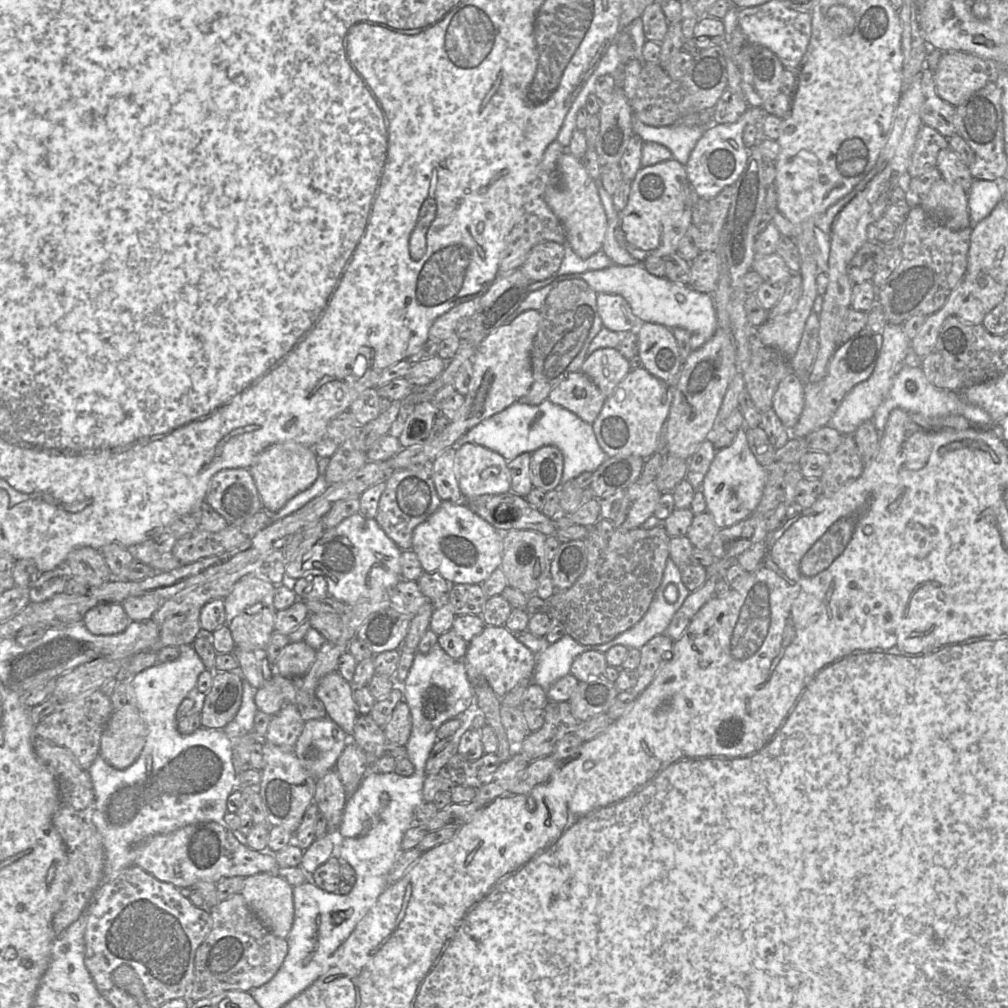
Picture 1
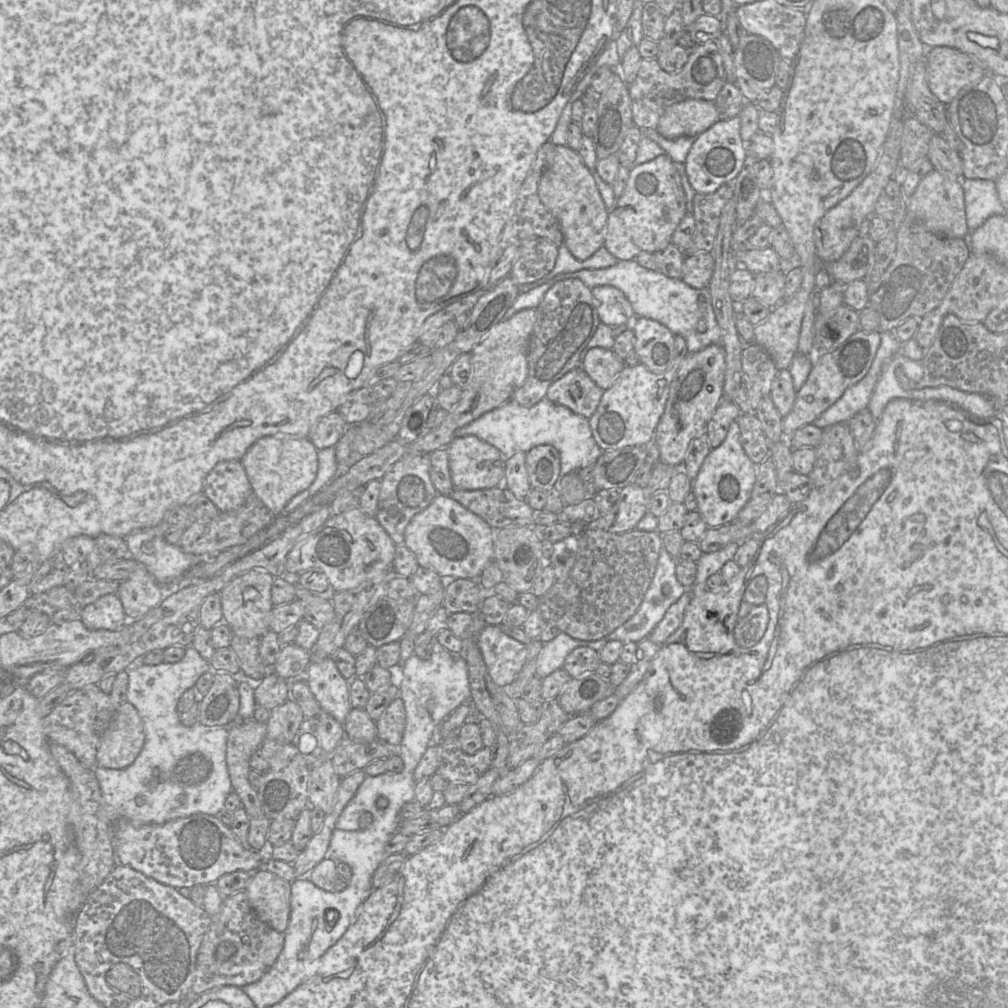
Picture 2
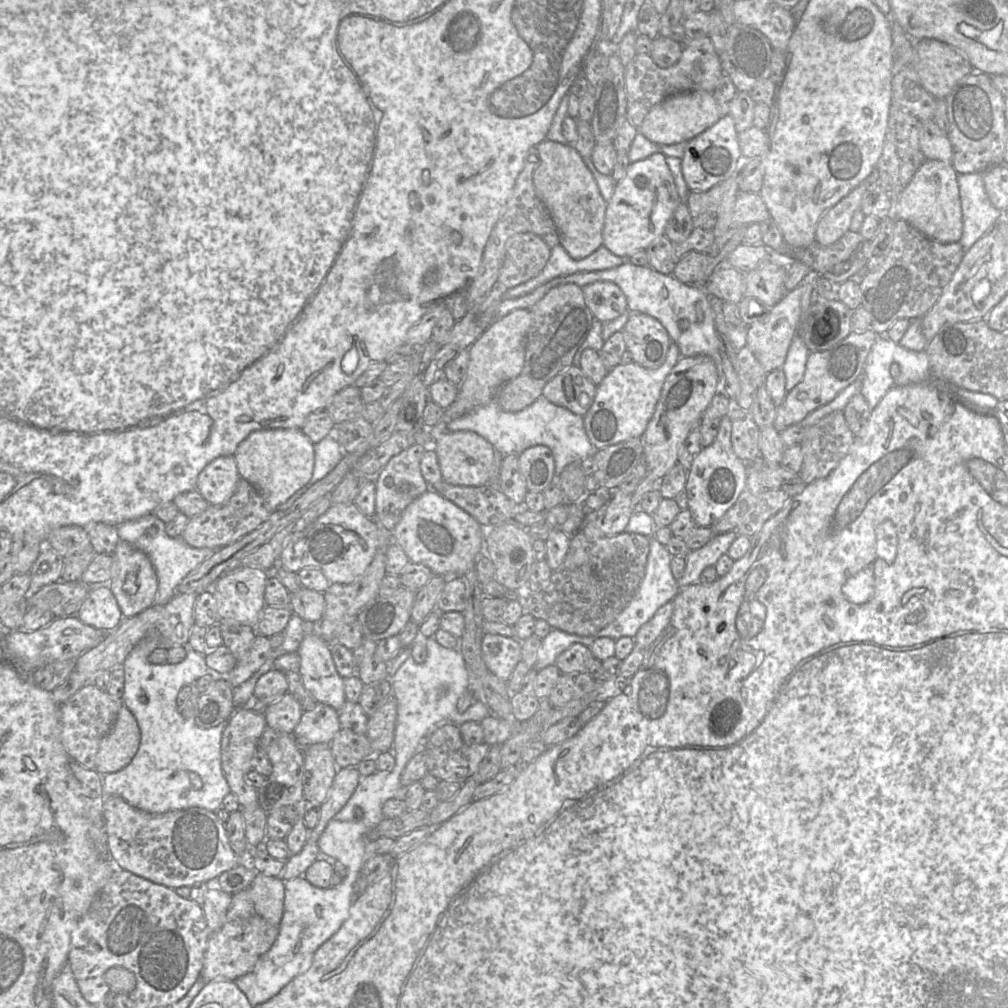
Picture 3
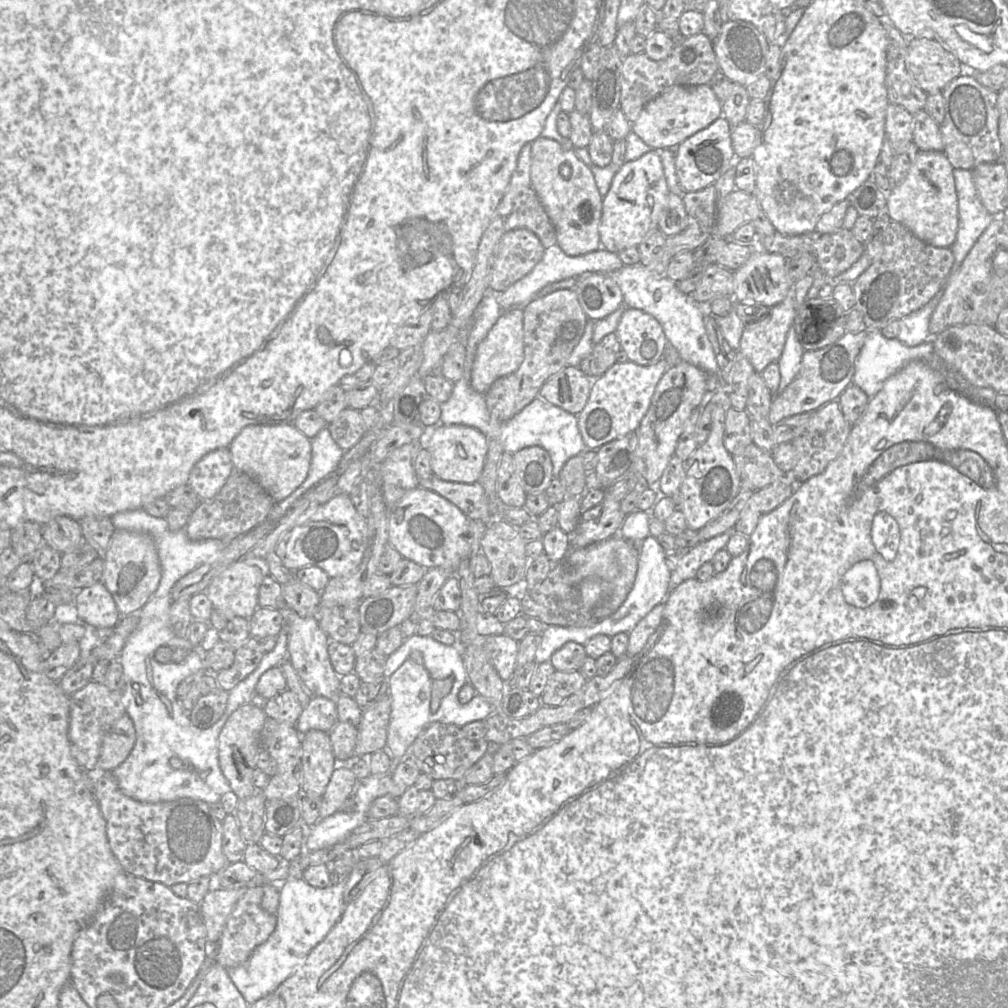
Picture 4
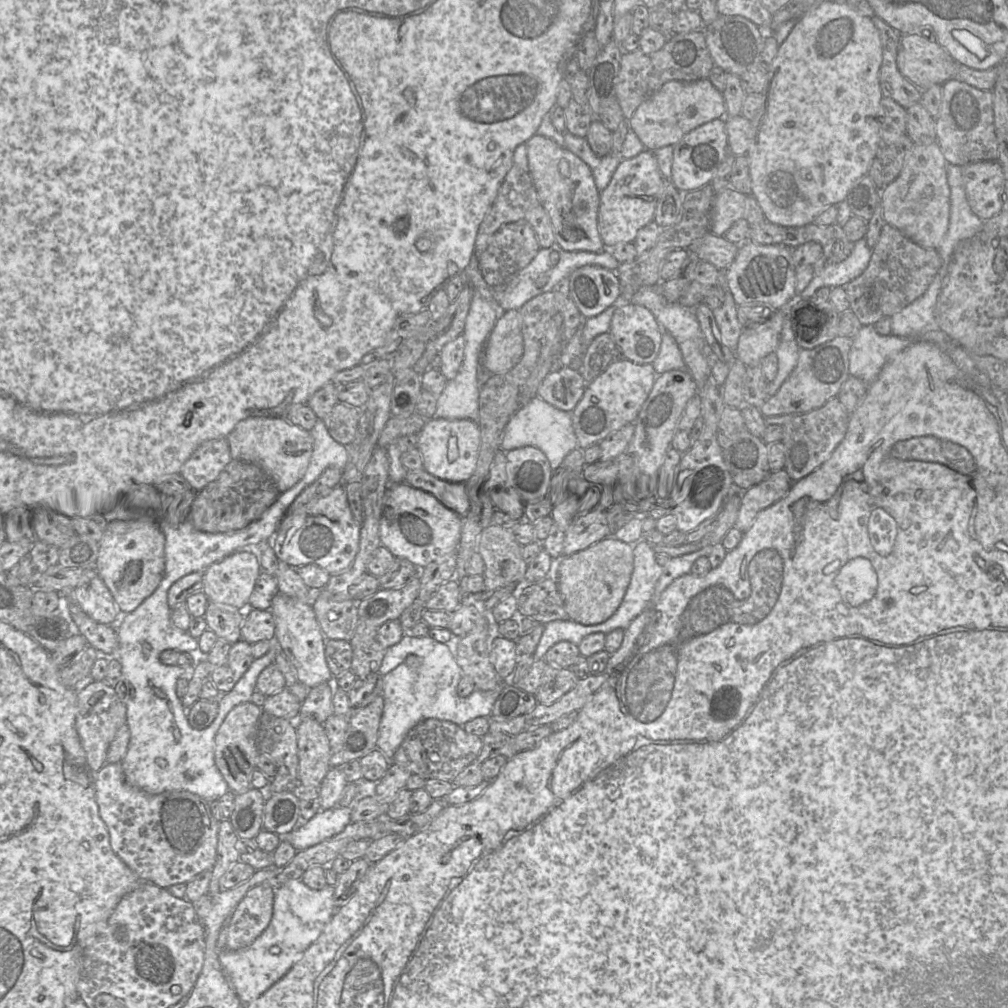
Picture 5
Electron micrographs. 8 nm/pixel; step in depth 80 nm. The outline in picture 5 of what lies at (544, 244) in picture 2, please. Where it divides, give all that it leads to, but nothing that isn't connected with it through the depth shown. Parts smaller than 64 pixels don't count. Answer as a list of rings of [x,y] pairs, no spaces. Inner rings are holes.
[[[525,220],[502,225],[489,239],[486,249],[478,258],[483,279],[490,288],[501,288],[525,268],[540,249],[536,233]]]

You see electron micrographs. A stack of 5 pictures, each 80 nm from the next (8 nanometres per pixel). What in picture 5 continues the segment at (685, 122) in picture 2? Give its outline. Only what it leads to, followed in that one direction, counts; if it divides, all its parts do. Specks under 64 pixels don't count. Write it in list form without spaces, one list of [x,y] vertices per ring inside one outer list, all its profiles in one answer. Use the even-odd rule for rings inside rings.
[[[709,79],[691,82],[671,80],[638,106],[628,120],[628,129],[634,131],[647,150],[655,151],[675,145],[693,129],[724,117],[726,105],[723,93]]]

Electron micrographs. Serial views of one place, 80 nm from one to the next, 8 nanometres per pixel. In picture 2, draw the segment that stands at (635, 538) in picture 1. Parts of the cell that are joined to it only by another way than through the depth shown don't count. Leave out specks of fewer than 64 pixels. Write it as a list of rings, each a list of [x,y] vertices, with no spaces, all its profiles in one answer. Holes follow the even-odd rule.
[[[603,518],[586,525],[578,538],[579,553],[575,565],[565,580],[556,580],[553,586],[538,597],[537,611],[545,621],[556,625],[574,639],[597,641],[612,633],[638,610],[653,579],[663,546],[662,534],[633,529],[624,533],[604,530]]]

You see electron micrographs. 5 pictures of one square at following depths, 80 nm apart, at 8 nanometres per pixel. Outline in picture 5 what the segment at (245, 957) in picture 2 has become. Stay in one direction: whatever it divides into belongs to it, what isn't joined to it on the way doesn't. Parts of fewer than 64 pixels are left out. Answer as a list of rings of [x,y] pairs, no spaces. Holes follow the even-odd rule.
[[[274,883],[259,884],[246,893],[229,919],[225,949],[243,949],[264,932],[273,915],[274,896]]]

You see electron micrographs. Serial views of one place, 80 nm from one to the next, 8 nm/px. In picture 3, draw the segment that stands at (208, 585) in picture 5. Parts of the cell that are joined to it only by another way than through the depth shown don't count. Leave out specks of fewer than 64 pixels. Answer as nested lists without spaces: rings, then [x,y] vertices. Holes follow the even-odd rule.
[[[242,567],[222,575],[211,591],[220,619],[233,619],[255,629],[266,606],[264,592],[267,571]]]

